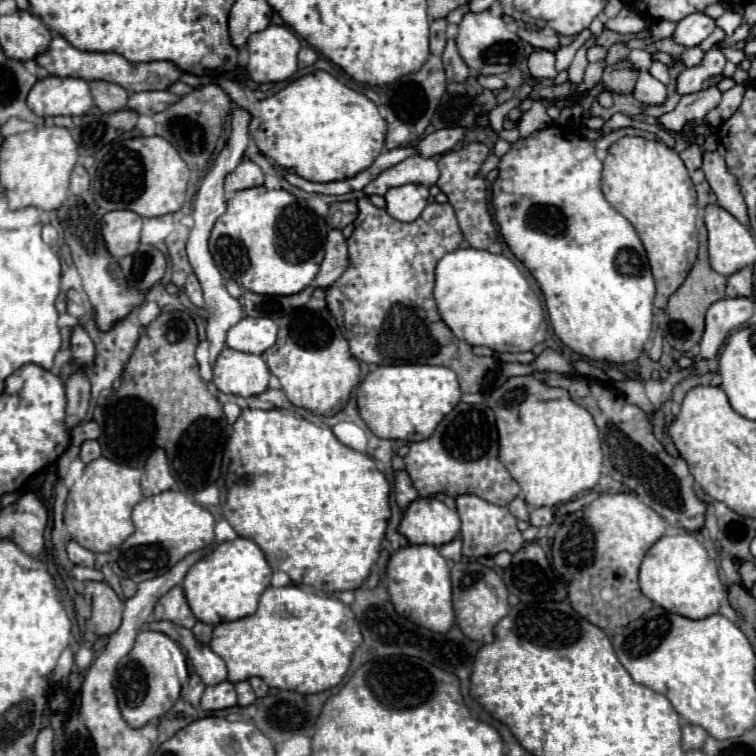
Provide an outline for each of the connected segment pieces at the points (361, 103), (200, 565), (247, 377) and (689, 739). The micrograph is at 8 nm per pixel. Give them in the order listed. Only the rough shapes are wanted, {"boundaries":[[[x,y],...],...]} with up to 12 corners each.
{"boundaries":[[[324,70],[266,100],[252,114],[258,150],[310,182],[372,166],[386,120]],[[248,538],[218,544],[186,574],[196,620],[254,614],[272,570]],[[224,348],[214,384],[224,394],[256,396],[268,388],[262,356]],[[694,724],[682,728],[684,750],[702,748],[708,732]]]}

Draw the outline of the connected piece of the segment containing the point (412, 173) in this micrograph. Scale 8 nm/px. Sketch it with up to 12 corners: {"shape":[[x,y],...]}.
{"shape":[[414,154],[380,174],[364,194],[384,196],[410,182],[432,186],[436,160]]}

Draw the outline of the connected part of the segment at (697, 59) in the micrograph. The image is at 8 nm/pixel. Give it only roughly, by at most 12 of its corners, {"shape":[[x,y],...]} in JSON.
{"shape":[[700,46],[688,48],[680,56],[686,66],[702,62],[704,52]]}

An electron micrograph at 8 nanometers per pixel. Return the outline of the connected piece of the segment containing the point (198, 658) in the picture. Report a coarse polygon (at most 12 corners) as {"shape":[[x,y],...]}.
{"shape":[[152,620],[164,632],[186,648],[196,674],[206,686],[226,680],[224,660],[200,644],[188,628]]}

